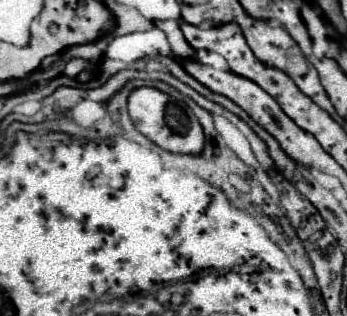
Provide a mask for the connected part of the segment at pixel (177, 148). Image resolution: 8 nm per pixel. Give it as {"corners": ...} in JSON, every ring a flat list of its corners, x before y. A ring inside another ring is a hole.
{"corners":[[140,86,128,94,128,112,138,132,142,132,156,146,174,154,198,154,204,148,204,134,198,118,186,104,174,102,172,96,158,88]]}

